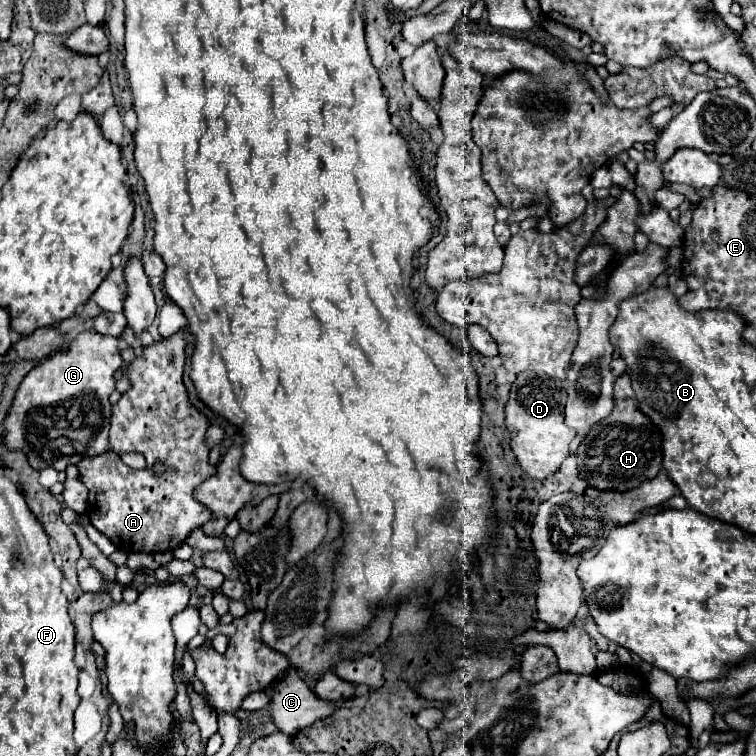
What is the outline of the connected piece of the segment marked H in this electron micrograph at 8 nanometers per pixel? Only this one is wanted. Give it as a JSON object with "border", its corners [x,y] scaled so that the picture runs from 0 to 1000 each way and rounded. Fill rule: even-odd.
{"border":[[[827,492],[813,505],[813,540],[808,553],[795,556],[763,595],[769,630],[776,632],[779,640],[787,646],[832,648],[835,643],[845,643],[848,638],[872,627],[877,616],[874,585],[874,569],[843,540],[843,526],[835,513],[835,497]]]}

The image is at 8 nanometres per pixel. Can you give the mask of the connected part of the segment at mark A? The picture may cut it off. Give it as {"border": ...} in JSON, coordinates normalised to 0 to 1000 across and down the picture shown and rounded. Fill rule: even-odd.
{"border":[[[247,434],[231,439],[224,447],[216,447],[210,452],[202,452],[200,458],[192,458],[187,466],[181,466],[179,476],[168,484],[168,500],[173,505],[173,513],[160,524],[160,529],[149,537],[147,548],[147,571],[144,571],[144,587],[147,595],[128,601],[123,606],[110,606],[104,619],[104,635],[115,643],[118,659],[115,659],[115,683],[120,693],[139,706],[157,728],[163,730],[192,730],[192,733],[208,733],[208,730],[229,730],[237,725],[245,712],[271,696],[282,688],[282,677],[258,661],[255,648],[261,640],[271,638],[282,627],[287,627],[287,616],[276,614],[276,590],[271,585],[271,574],[276,566],[276,556],[271,548],[266,548],[247,524],[247,513],[242,508],[242,484],[245,484],[245,458],[247,458]],[[163,598],[184,598],[192,603],[194,616],[189,622],[176,622],[168,614],[163,614],[160,601]],[[213,608],[218,614],[218,627],[213,632],[202,630],[202,611]]]}

